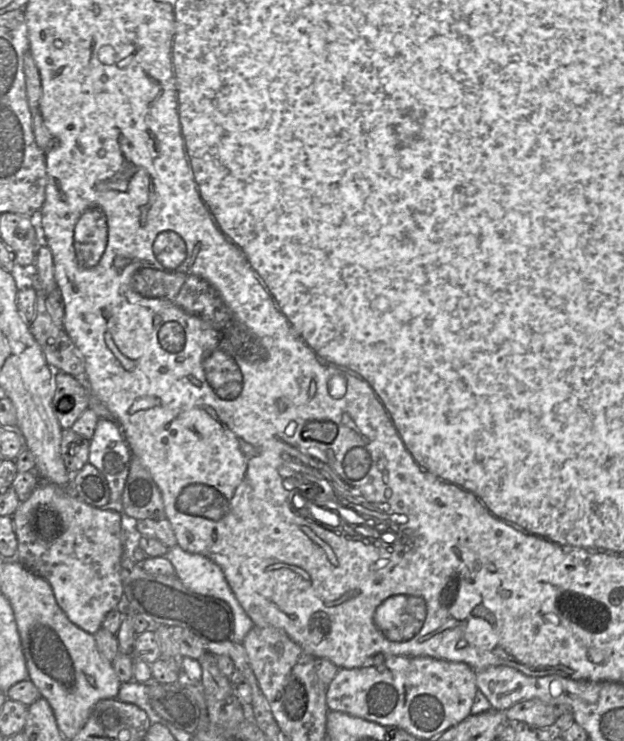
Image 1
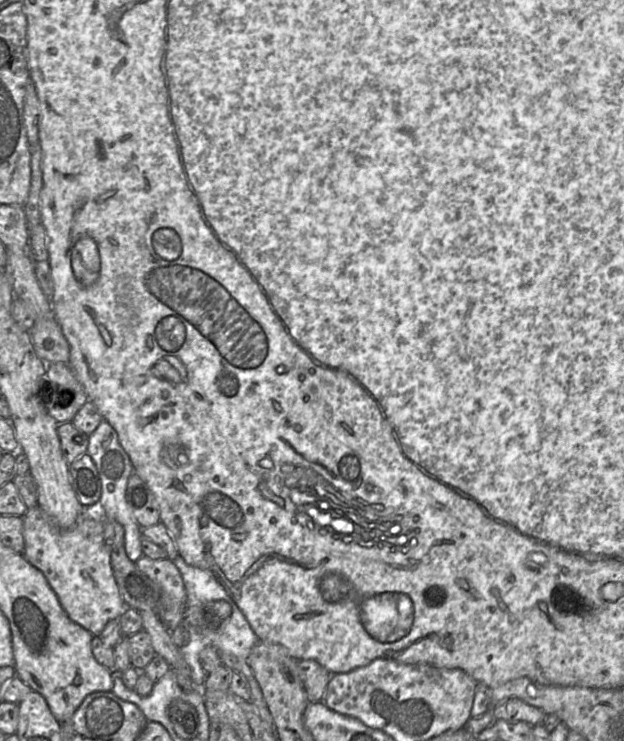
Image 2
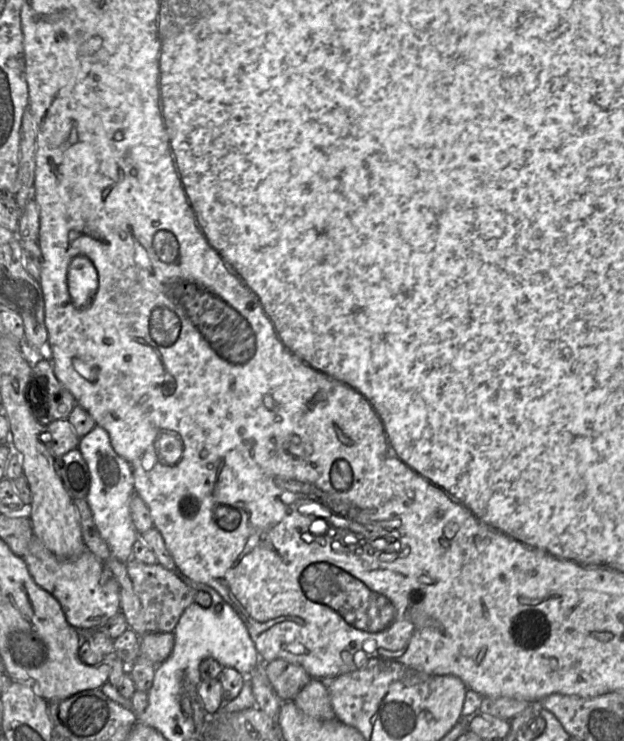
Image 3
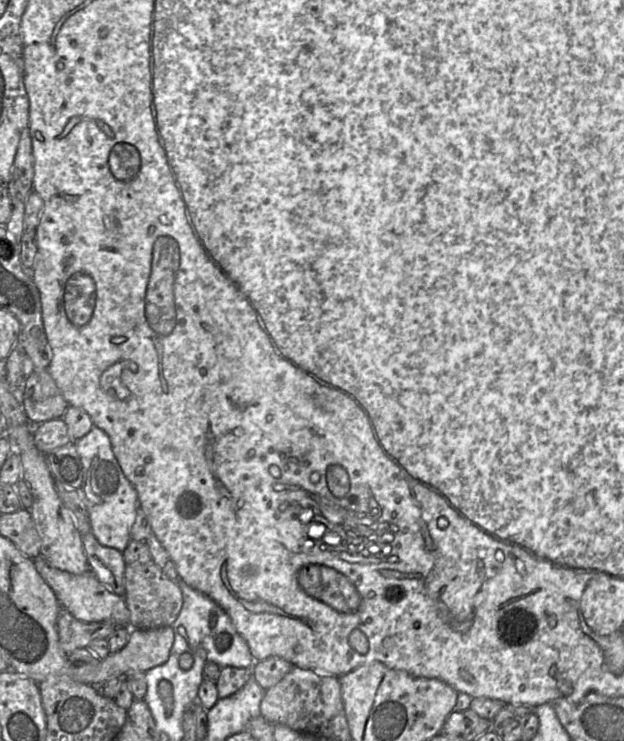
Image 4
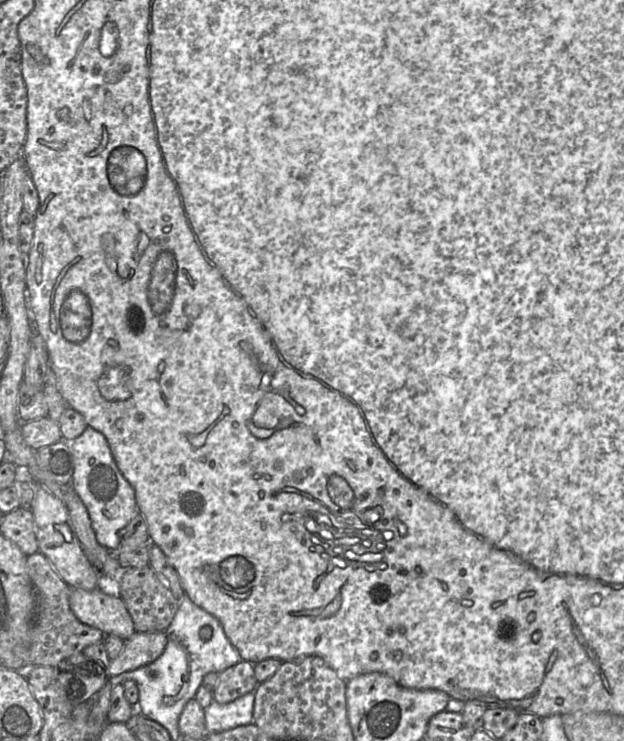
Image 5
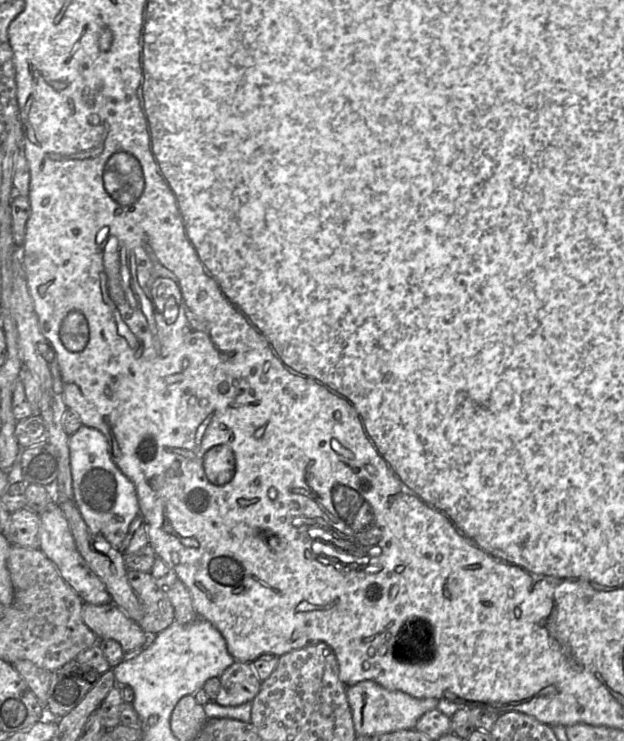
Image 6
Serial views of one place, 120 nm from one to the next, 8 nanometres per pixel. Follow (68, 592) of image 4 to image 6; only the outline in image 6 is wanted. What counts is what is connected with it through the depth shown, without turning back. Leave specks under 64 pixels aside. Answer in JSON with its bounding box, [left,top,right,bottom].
[82,602,150,655]

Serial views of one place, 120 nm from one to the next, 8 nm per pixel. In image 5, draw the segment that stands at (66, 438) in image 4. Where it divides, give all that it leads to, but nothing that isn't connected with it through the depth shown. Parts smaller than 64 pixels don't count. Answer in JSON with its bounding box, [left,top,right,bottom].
[19,417,62,450]

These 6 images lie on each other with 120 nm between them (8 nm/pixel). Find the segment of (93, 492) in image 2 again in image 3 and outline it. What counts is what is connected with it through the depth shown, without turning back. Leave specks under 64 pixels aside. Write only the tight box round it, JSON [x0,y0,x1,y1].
[55,449,90,499]

